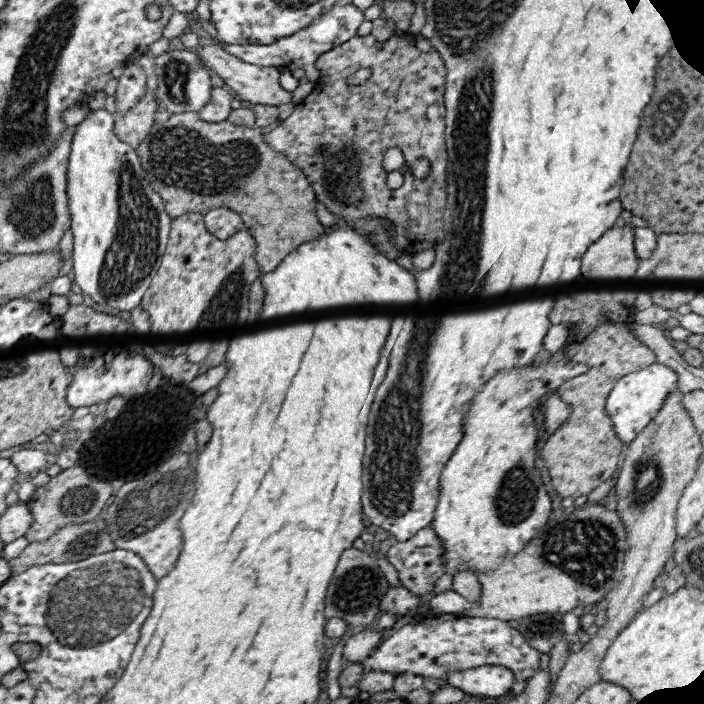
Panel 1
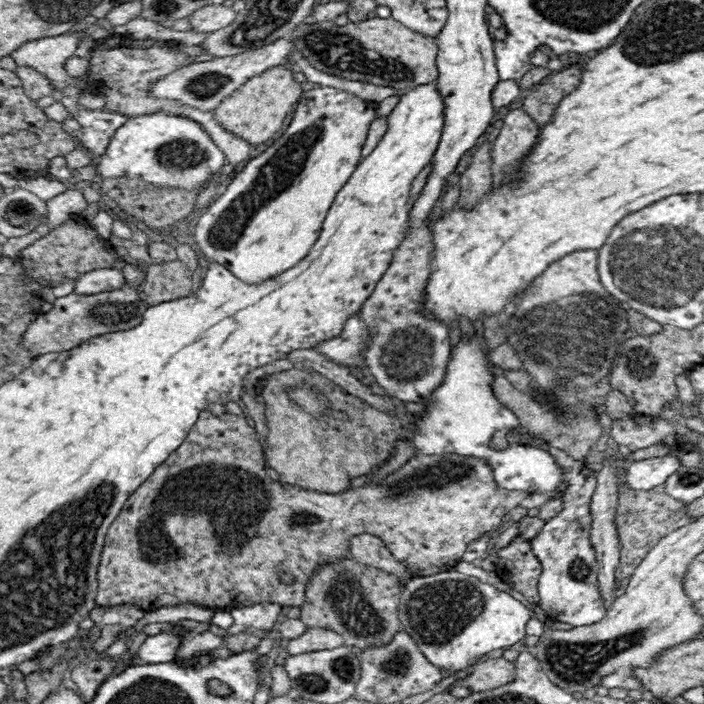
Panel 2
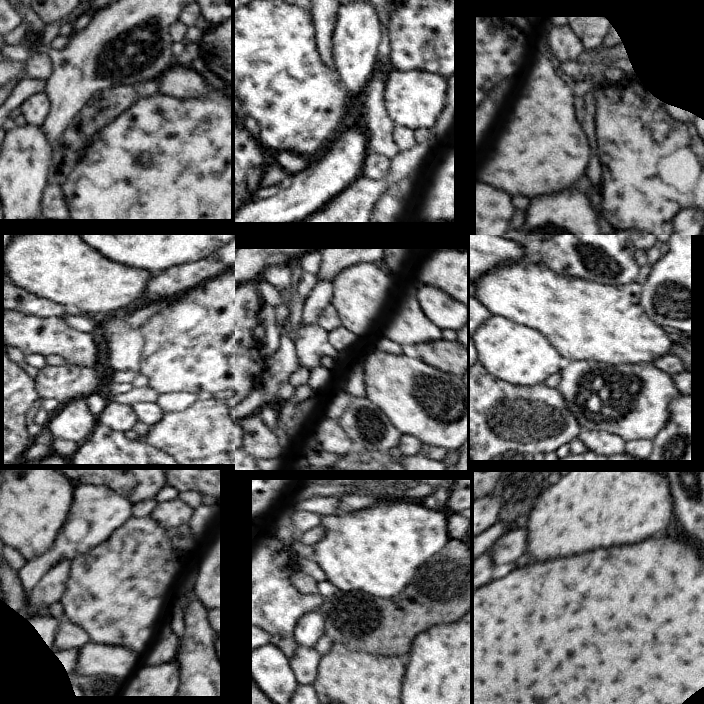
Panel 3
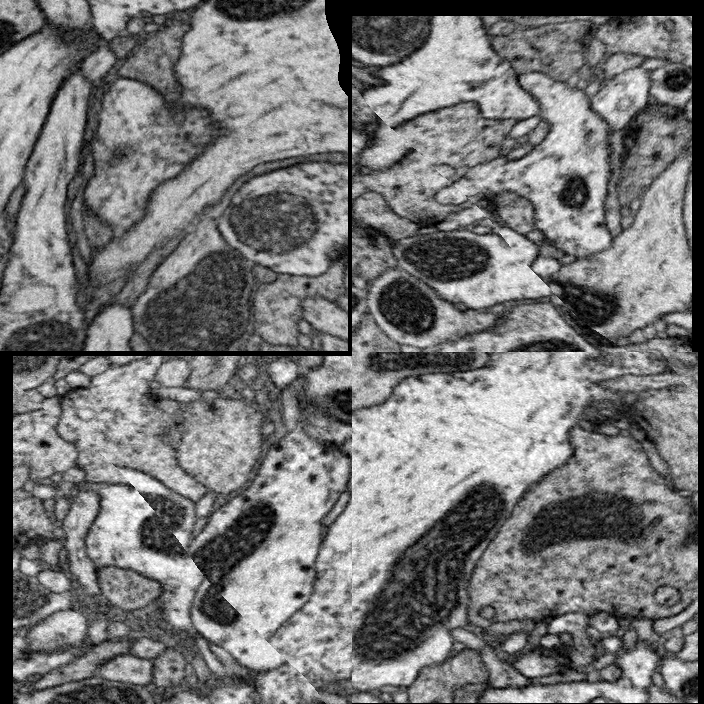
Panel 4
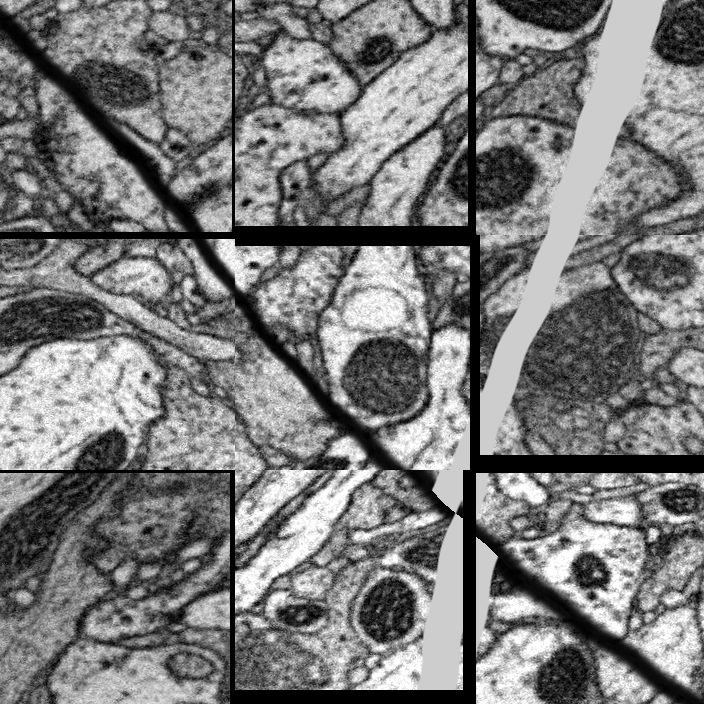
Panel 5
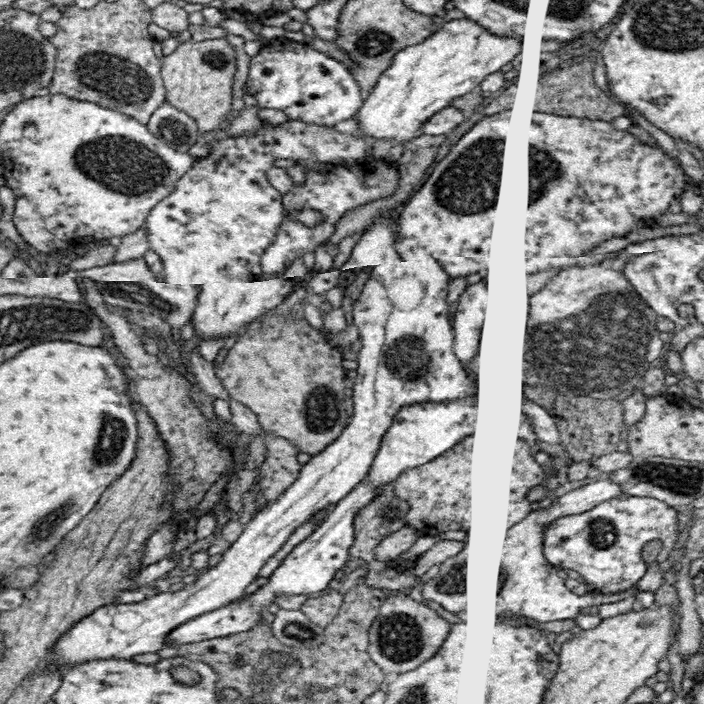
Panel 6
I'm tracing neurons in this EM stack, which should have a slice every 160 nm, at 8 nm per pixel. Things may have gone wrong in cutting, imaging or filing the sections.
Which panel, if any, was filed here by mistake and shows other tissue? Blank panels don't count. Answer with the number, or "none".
3

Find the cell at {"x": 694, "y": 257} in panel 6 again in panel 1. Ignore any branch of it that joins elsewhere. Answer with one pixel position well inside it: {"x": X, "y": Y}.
{"x": 85, "y": 611}

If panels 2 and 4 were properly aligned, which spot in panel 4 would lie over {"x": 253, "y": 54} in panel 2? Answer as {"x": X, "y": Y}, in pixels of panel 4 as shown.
{"x": 206, "y": 406}

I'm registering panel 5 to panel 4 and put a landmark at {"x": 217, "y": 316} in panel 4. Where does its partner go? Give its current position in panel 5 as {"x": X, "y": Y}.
{"x": 599, "y": 361}

